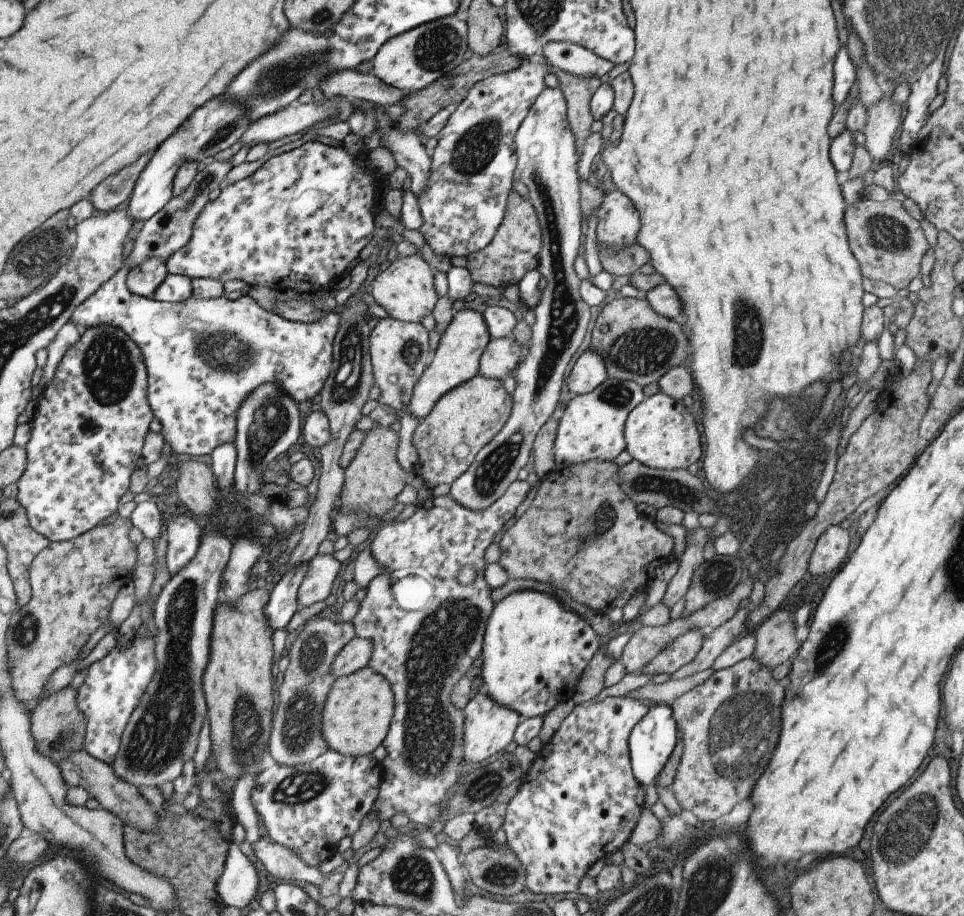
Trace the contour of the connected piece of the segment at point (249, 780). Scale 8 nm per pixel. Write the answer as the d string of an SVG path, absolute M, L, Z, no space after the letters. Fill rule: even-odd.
M259 773L244 774L242 777L236 778L230 792L232 810L234 811L236 822L243 827L244 840L247 844L255 842L262 835L259 820L255 816L250 799L250 790L257 774Z

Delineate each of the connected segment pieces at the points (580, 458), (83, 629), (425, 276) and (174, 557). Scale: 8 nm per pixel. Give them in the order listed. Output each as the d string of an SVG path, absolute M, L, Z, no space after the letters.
M609 376L588 393L574 395L558 420L554 438L555 466L576 465L588 460L612 461L626 445L626 418L643 399L641 387L636 382Z
M118 516L113 522L98 524L73 539L49 541L33 558L28 570L29 602L18 607L11 615L4 636L10 687L18 703L25 704L36 698L51 672L75 659L85 641L107 618L115 593L129 580L133 580L136 551L127 537L127 531L131 529L129 518Z
M392 254L373 279L368 292L390 317L410 323L431 315L438 299L433 286L433 268L417 254L405 258Z
M176 514L169 517L164 534L167 540L165 566L171 576L195 554L200 528L189 516Z

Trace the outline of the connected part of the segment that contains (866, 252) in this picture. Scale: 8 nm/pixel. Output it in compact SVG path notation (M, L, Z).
M890 191L884 201L874 201L862 196L861 201L852 206L847 205L844 212L844 224L849 248L857 260L862 278L872 281L883 281L893 289L907 288L909 282L919 275L919 262L923 254L929 250L929 244L923 235L919 221L915 221L902 207L900 199Z

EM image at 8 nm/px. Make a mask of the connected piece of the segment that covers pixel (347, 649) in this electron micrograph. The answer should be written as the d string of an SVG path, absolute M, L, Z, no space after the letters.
M353 637L337 653L332 662L332 673L340 677L368 666L372 653L372 640Z

